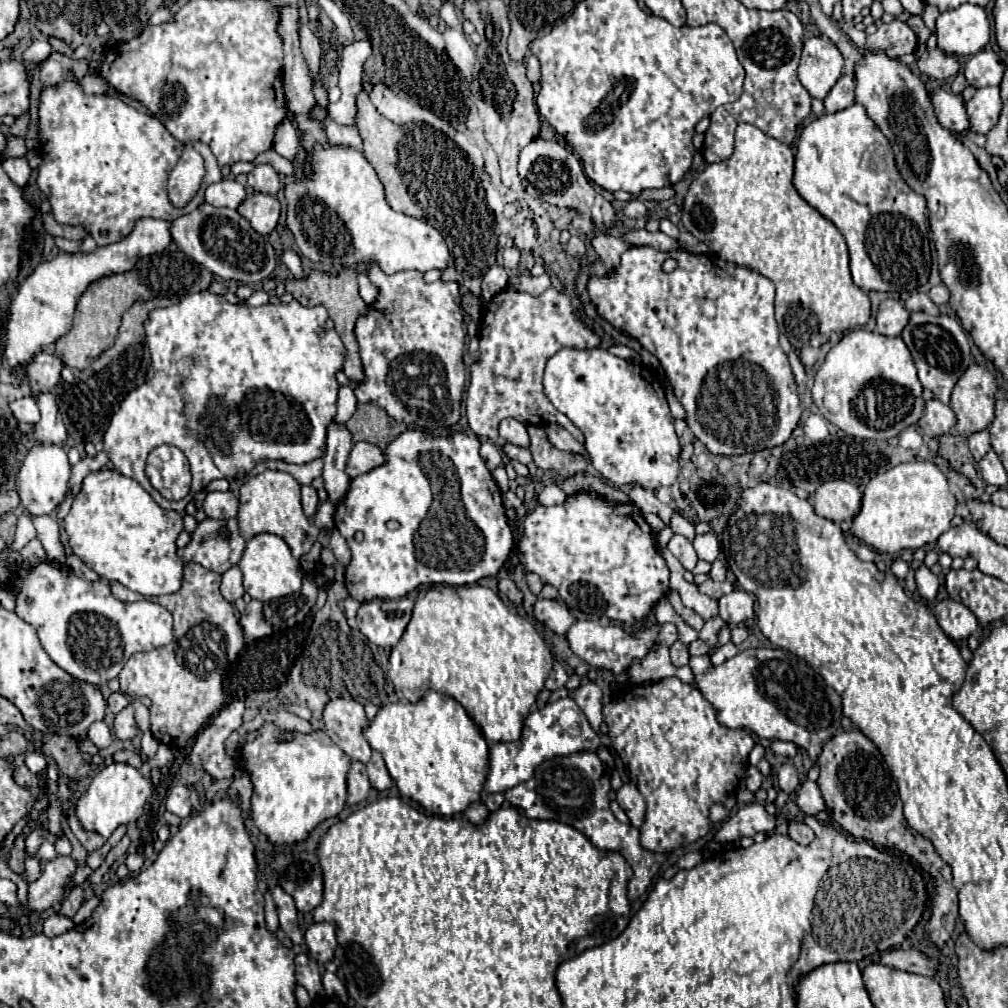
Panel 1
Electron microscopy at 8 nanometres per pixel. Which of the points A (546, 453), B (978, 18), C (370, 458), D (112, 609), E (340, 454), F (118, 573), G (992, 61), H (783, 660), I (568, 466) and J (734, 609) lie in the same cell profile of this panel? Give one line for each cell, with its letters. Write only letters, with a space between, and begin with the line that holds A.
A I
B
C
D
E
F
G
H
J

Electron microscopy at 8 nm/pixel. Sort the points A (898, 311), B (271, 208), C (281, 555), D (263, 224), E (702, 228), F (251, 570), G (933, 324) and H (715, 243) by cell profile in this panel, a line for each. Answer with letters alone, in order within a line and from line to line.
A
B D
C F
E H
G

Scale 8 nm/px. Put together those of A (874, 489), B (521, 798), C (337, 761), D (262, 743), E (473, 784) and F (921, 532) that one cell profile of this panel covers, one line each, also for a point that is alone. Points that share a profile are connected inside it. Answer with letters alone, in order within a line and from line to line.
A F
B
C D
E

